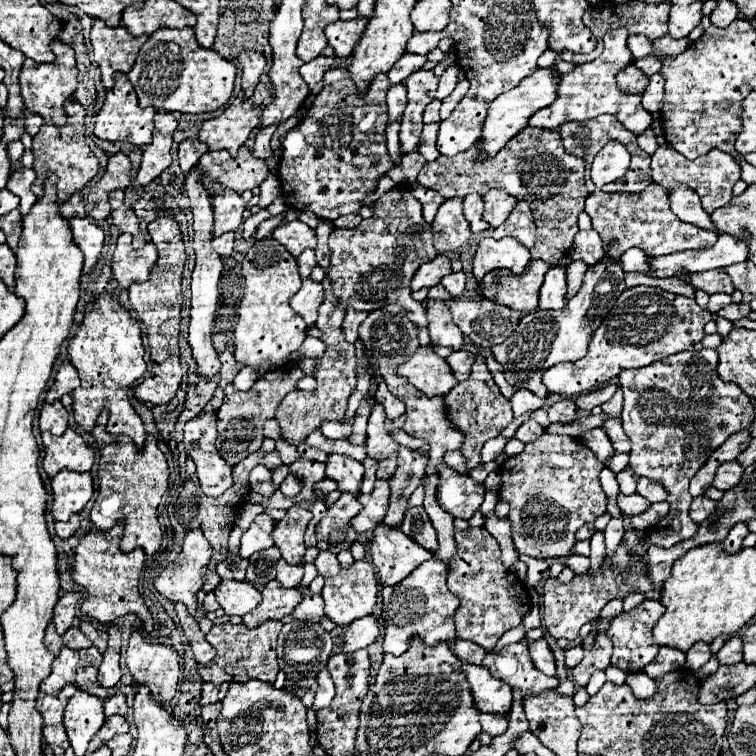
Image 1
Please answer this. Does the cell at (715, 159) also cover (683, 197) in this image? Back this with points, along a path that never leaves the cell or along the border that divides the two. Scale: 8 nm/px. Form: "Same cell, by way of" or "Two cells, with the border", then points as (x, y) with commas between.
Two cells, with the border (676, 185), (686, 185), (690, 190), (696, 192), (701, 200), (702, 208), (711, 215)

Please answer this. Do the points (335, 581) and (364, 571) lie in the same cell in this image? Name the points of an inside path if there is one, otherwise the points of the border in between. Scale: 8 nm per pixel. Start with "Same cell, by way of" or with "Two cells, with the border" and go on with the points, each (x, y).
Same cell, by way of (349, 577)

